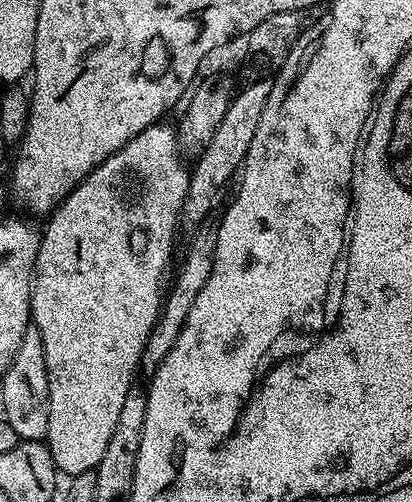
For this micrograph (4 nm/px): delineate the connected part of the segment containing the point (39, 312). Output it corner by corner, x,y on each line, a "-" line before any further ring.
155,124
140,132
128,144
124,144
115,154
108,156
81,182
71,188
69,194
54,207
49,215
46,230
41,231
42,243
34,265
34,281
30,292
30,312
33,325
38,327
40,338
43,340
44,364
47,365
48,380
48,428
44,439
50,448
55,471
76,475
89,470
95,470
104,456
104,448
108,448
108,440
112,440
112,431
116,428
116,420
120,417
120,408
124,408
124,400
132,392
130,381
140,370
142,353
150,338
152,328
158,322
164,297
164,283
167,281
166,269
170,266
170,257
174,254
174,237
178,234
182,205
188,192
190,173
183,155
178,149
178,136
173,125
162,126

